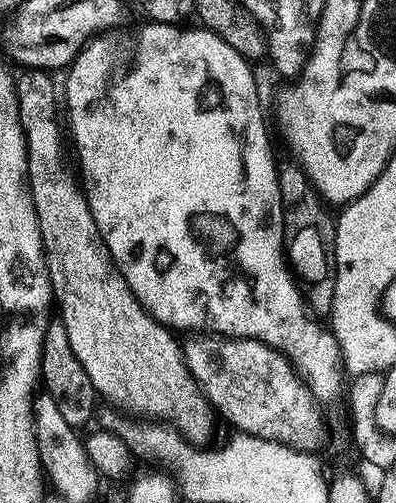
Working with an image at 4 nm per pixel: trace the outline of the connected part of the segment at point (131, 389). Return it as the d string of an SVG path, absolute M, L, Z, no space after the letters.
M30 69L22 78L16 79L17 87L17 119L20 122L21 133L25 137L25 159L27 160L27 168L25 169L27 181L29 183L29 196L33 199L33 211L37 217L37 228L41 237L41 246L45 249L45 267L49 270L49 282L53 285L53 297L56 305L61 305L59 317L61 323L67 328L67 340L71 340L71 352L75 352L75 360L79 360L79 364L83 364L83 372L87 372L87 376L91 376L91 384L97 389L98 395L102 399L113 400L116 407L128 408L130 411L136 412L141 416L150 416L159 420L164 420L177 427L190 442L194 444L205 444L208 440L213 428L213 418L215 419L215 411L209 405L209 401L198 388L197 382L194 381L189 369L185 364L185 356L179 342L176 342L174 331L168 326L163 326L156 322L146 310L139 304L139 300L131 292L131 288L127 284L127 280L123 280L123 276L117 271L117 265L113 262L113 257L109 255L107 244L101 238L99 228L95 224L95 220L89 211L89 205L85 199L84 189L79 181L78 175L69 171L69 166L65 163L65 146L61 143L61 130L63 134L63 126L57 123L57 106L59 110L59 94L53 91L53 82L48 73L44 70Z

